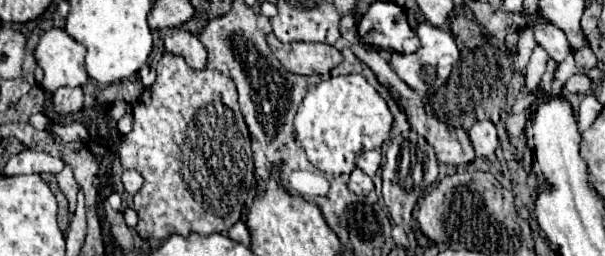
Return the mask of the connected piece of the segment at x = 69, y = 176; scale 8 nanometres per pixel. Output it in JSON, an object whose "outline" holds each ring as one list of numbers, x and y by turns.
{"outline":[[66,166,58,176,56,176,56,180,58,180,58,186,60,186,60,190,64,192,64,196,68,198,68,204,70,204,70,214,74,212,74,208,76,208,76,196,78,196,78,184,76,184,76,178,74,178,74,172,72,172,72,168,70,166]]}

